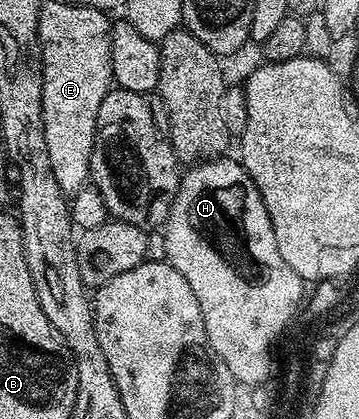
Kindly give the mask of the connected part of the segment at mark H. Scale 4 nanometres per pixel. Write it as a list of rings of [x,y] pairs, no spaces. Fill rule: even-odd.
[[[228,157],[210,158],[183,171],[176,199],[162,231],[167,262],[182,272],[186,284],[190,284],[194,291],[210,348],[220,357],[222,364],[230,368],[233,376],[252,382],[264,377],[269,343],[276,337],[276,331],[285,326],[292,307],[301,305],[306,282],[294,272],[294,268],[290,268],[290,264],[286,264],[286,260],[282,260],[278,240],[274,240],[274,224],[270,224],[266,204],[262,204],[254,180],[250,180],[239,160]]]

